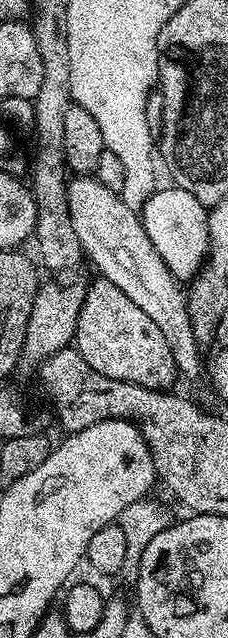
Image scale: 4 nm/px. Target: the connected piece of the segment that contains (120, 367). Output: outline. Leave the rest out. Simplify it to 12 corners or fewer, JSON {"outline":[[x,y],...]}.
{"outline":[[85,288],[75,336],[95,373],[152,391],[179,372],[123,289]]}

